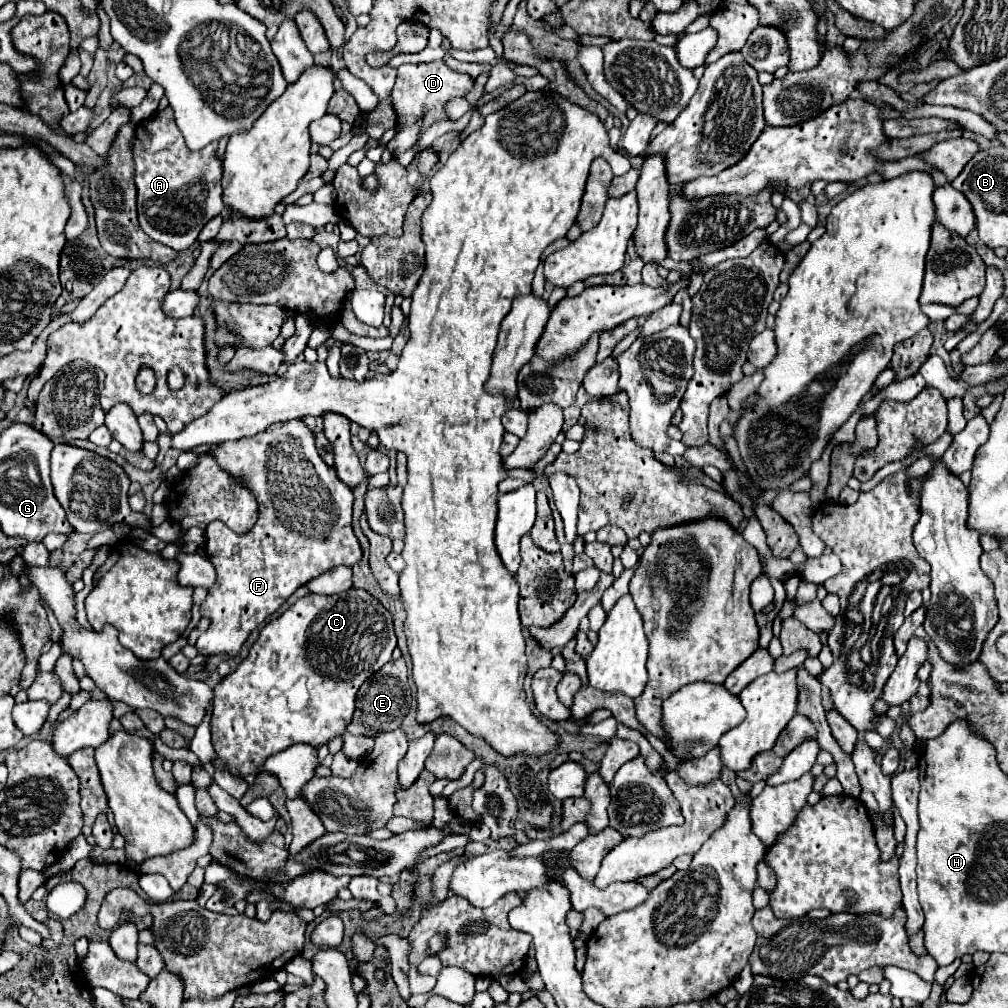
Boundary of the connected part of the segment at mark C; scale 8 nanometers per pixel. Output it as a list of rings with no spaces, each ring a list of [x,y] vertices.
[[[348,589],[344,593],[338,595],[308,595],[304,599],[298,599],[290,609],[286,609],[278,619],[272,619],[262,631],[260,637],[256,639],[256,643],[250,649],[250,655],[238,665],[238,669],[234,673],[230,673],[228,677],[224,677],[216,687],[214,687],[214,713],[212,713],[212,743],[218,755],[218,763],[216,769],[220,771],[230,771],[236,777],[244,777],[244,775],[258,775],[258,765],[262,765],[266,761],[266,757],[284,751],[286,747],[294,745],[294,743],[306,743],[312,747],[320,747],[324,743],[328,743],[332,737],[342,735],[346,731],[346,725],[352,719],[354,713],[354,699],[356,699],[356,691],[360,689],[360,685],[372,675],[376,673],[382,665],[386,665],[392,657],[392,651],[396,649],[396,635],[394,635],[394,625],[392,625],[392,615],[386,611],[386,607],[376,601],[376,597],[372,597],[368,591],[364,589]]]

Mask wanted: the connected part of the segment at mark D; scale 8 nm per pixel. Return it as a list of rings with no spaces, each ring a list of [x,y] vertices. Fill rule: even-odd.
[[[430,61],[430,63],[416,63],[416,65],[400,65],[396,69],[396,83],[392,89],[394,111],[398,121],[404,125],[416,123],[422,111],[426,111],[422,119],[422,131],[428,129],[436,119],[446,119],[444,105],[454,97],[464,97],[474,87],[474,79],[466,73],[452,71],[444,61]]]

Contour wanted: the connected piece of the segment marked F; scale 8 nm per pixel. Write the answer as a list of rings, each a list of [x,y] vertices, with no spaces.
[[[302,421],[272,425],[254,437],[240,439],[238,443],[222,443],[212,451],[212,455],[216,457],[218,465],[222,465],[222,469],[238,477],[256,495],[260,505],[256,525],[244,535],[232,533],[222,521],[212,521],[206,527],[204,549],[212,565],[218,569],[218,591],[208,591],[208,597],[200,607],[202,617],[212,619],[212,625],[206,633],[200,635],[196,647],[206,651],[204,655],[218,653],[236,657],[248,635],[298,587],[338,565],[356,565],[362,559],[362,547],[352,531],[352,489],[336,477],[334,467],[328,467],[320,459],[314,445],[314,433]]]

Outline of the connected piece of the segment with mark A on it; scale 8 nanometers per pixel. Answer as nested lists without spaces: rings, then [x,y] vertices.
[[[166,107],[164,111],[156,111],[146,121],[136,125],[134,141],[130,147],[134,157],[134,183],[136,183],[140,227],[150,239],[168,245],[176,251],[184,251],[192,247],[202,227],[222,211],[222,185],[220,185],[222,161],[216,155],[218,141],[212,141],[200,151],[190,151],[184,143],[182,133],[174,123],[174,113],[170,113],[170,107]]]

